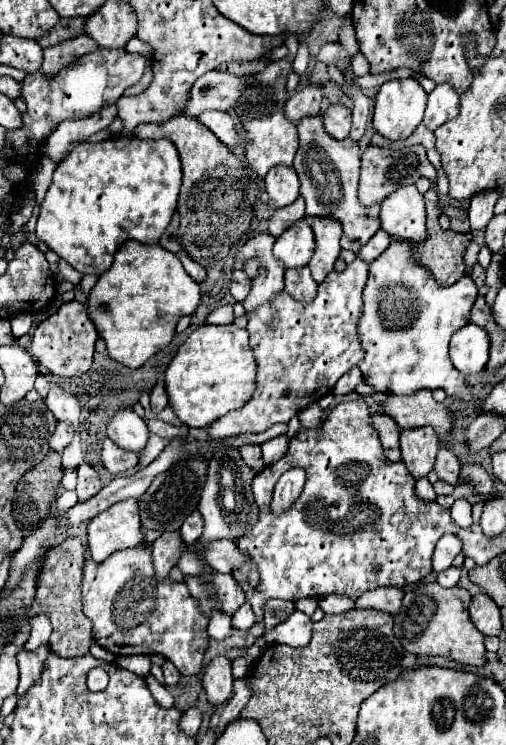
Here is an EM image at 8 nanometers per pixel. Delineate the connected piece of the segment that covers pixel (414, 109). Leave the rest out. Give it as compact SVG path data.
M414 78L390 80L376 94L374 128L388 140L404 140L422 122L424 108L426 92Z

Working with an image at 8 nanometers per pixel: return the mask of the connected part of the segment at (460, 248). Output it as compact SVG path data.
M430 188L424 194L426 214L428 214L428 240L416 244L418 256L422 264L434 274L436 282L442 286L450 286L458 278L466 274L464 252L472 240L470 234L458 234L454 230L442 230L438 224L440 206L438 192Z

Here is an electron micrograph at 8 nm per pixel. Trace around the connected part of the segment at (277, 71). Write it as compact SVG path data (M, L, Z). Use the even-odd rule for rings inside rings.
M286 36L286 48L288 48L286 58L268 62L268 66L264 70L250 74L248 86L234 106L234 112L242 124L244 138L246 138L246 146L244 146L246 160L260 178L264 178L272 166L278 166L278 164L292 166L292 160L294 160L294 154L298 148L298 130L284 116L284 104L288 98L286 80L288 80L288 74L292 72L292 60L298 50L298 38Z

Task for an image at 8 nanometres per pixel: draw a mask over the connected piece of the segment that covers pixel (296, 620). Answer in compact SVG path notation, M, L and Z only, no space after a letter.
M296 610L288 620L278 624L272 630L264 632L264 640L268 644L286 644L292 648L302 648L310 642L312 636L312 620L304 612Z

